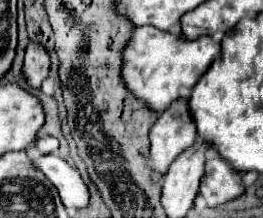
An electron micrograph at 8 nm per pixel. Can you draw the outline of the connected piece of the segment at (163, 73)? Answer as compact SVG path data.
M137 27L123 47L121 81L127 91L143 101L151 111L161 113L181 97L183 89L191 89L219 55L219 43L211 37L185 41L179 35L157 31L155 27Z

